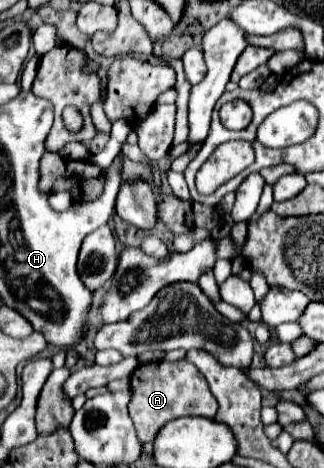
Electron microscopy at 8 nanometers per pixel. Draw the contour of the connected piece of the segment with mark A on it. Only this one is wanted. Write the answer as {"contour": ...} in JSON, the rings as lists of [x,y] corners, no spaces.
{"contour":[[[154,361],[138,365],[130,379],[132,385],[132,401],[128,403],[130,419],[138,431],[140,443],[152,443],[164,427],[164,423],[184,417],[184,415],[200,415],[200,417],[214,417],[218,410],[218,403],[208,389],[204,375],[188,361]]]}

